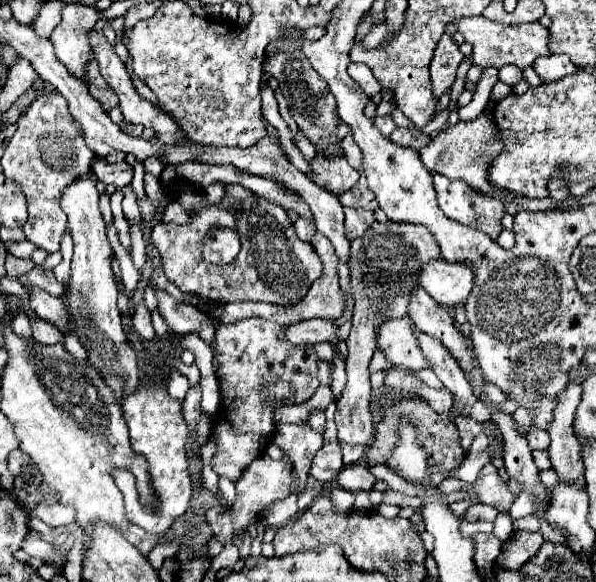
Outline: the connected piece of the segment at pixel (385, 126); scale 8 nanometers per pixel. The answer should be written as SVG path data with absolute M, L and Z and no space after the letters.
M387 114L387 116L375 116L375 126L379 128L379 132L383 134L383 136L389 136L397 126L395 126L395 122L393 122L393 118L391 118L391 114Z

